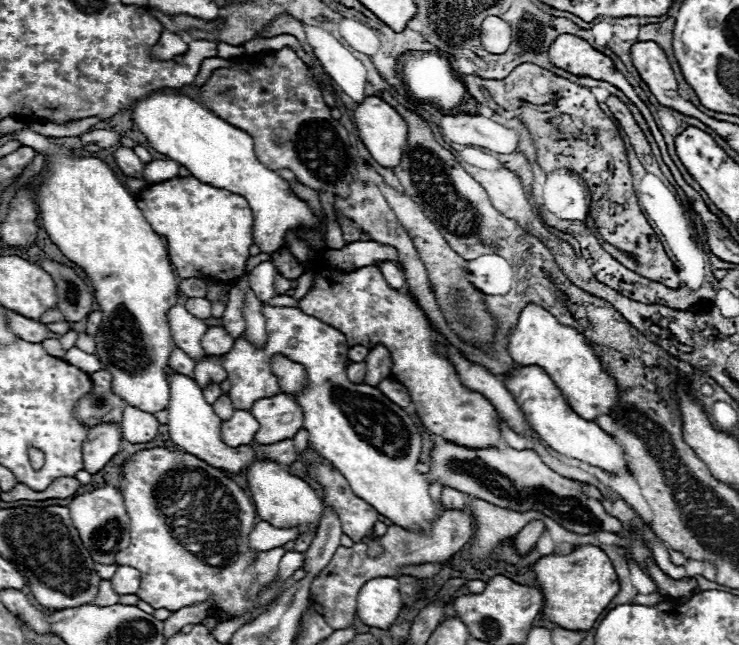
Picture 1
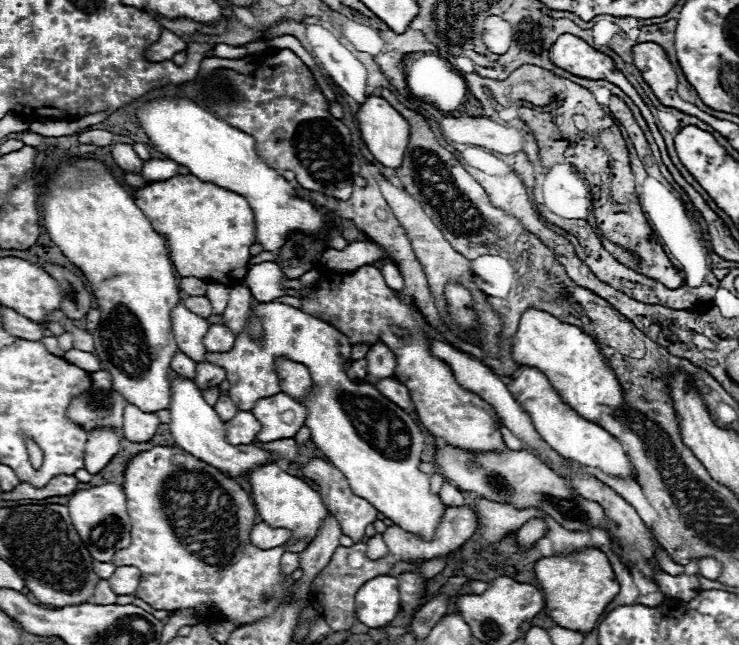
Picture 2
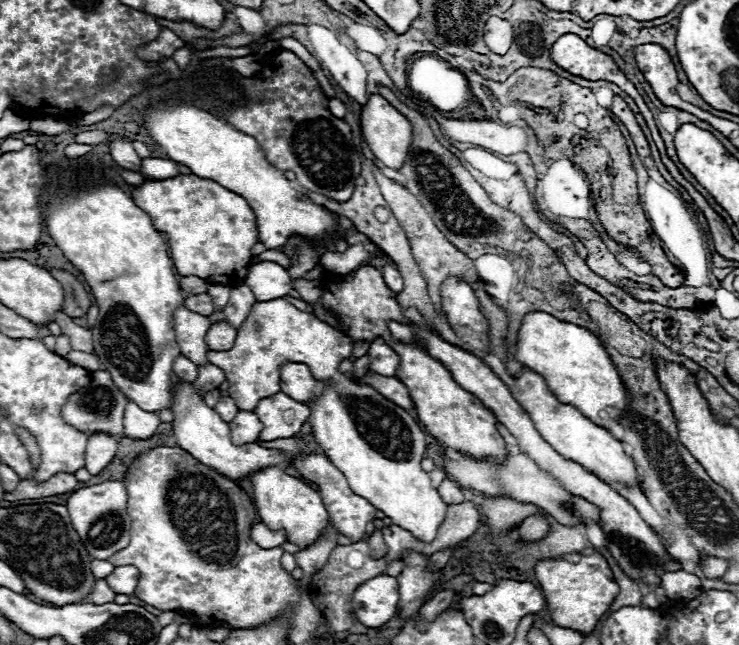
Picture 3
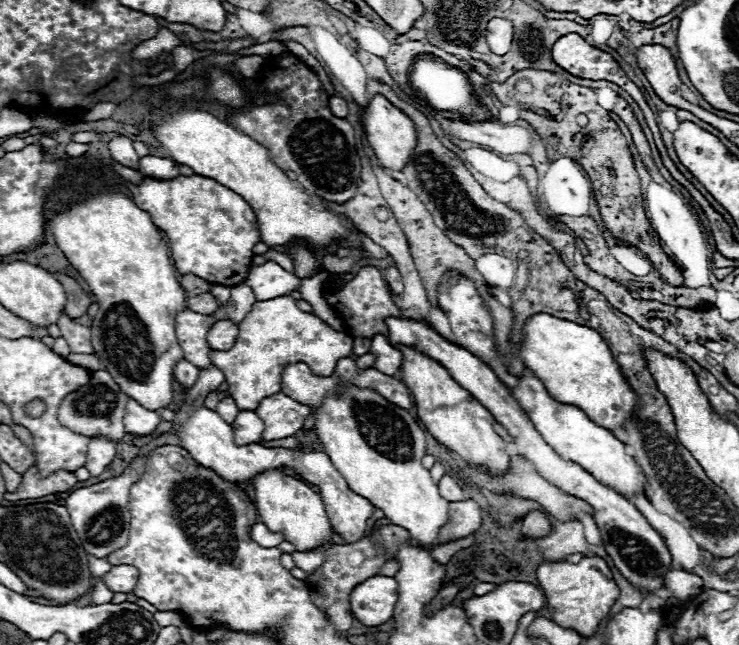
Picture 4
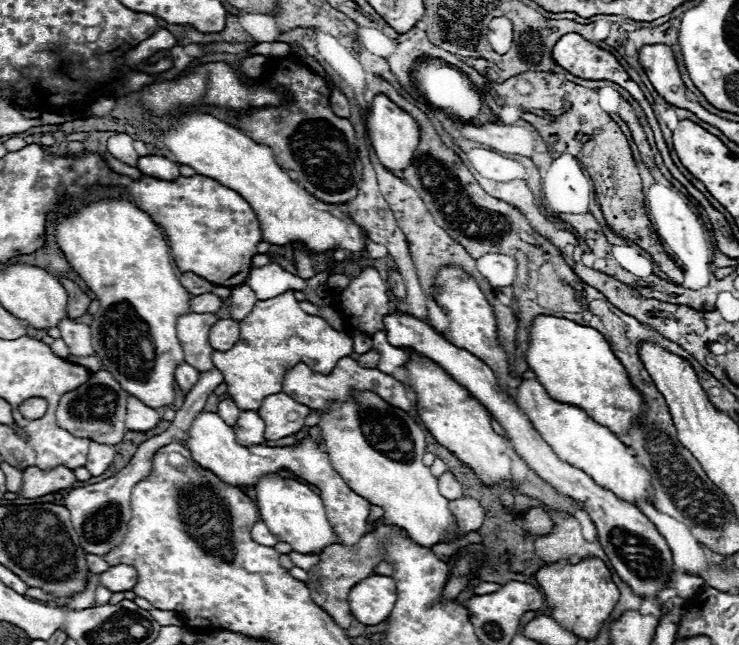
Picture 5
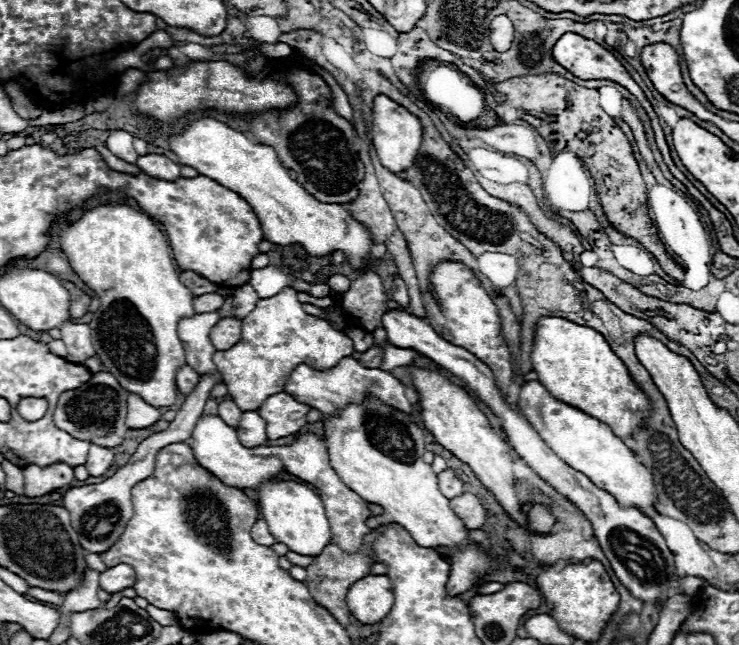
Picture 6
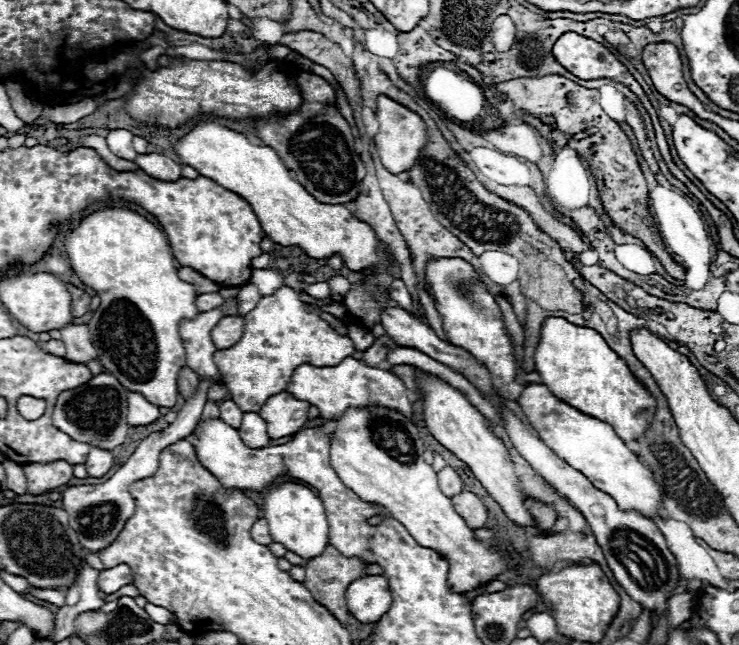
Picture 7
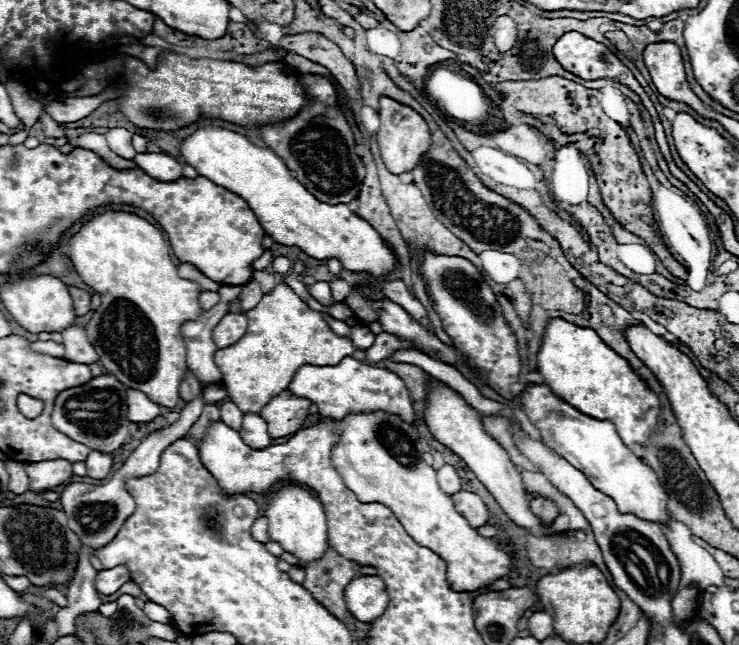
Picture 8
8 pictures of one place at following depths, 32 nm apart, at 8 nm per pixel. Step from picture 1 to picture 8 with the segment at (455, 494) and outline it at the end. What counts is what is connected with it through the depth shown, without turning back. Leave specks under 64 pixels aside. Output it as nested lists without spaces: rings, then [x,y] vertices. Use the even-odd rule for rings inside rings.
[[[444,464],[438,470],[438,484],[446,494],[456,494],[456,490],[462,490],[462,480],[456,474],[456,469],[453,466]]]

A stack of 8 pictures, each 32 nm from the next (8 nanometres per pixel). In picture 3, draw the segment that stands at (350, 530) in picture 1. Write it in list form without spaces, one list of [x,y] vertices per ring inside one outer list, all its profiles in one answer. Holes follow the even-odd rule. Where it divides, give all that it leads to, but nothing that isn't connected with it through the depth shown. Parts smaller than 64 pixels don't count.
[[[310,454],[310,456],[306,456],[304,460],[294,458],[294,460],[290,460],[290,464],[294,464],[296,470],[298,470],[306,480],[312,480],[314,484],[318,484],[318,486],[322,488],[324,506],[326,506],[332,522],[334,522],[336,528],[340,530],[340,534],[348,536],[352,542],[362,540],[364,534],[366,534],[366,524],[374,520],[376,508],[374,508],[368,500],[356,496],[356,494],[350,490],[350,486],[348,486],[348,482],[346,482],[346,478],[342,476],[342,472],[340,472],[336,466],[332,466],[332,462],[330,462],[326,456],[322,456],[322,454]]]

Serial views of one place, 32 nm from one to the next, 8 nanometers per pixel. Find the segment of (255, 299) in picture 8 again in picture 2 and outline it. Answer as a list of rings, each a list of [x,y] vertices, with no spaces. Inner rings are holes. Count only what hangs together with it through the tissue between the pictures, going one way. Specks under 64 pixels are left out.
[[[234,286],[230,290],[230,300],[224,310],[224,326],[228,326],[234,334],[240,334],[246,326],[246,314],[250,308],[250,290],[244,286]]]

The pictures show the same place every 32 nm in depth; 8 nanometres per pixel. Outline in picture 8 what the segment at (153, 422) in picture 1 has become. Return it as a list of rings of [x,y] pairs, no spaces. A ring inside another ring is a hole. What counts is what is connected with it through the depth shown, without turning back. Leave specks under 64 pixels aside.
[[[128,390],[128,420],[134,424],[152,422],[160,416],[160,406],[154,404],[144,392]]]

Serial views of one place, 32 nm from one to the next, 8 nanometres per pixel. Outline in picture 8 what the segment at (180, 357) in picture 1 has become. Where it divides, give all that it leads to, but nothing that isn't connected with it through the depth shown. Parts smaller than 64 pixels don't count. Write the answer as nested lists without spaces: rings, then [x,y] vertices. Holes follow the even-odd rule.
[[[186,370],[184,378],[182,378],[182,382],[180,382],[180,396],[184,398],[184,402],[190,402],[190,400],[194,400],[198,394],[200,394],[200,382],[198,382],[198,378],[196,378],[190,370]]]

